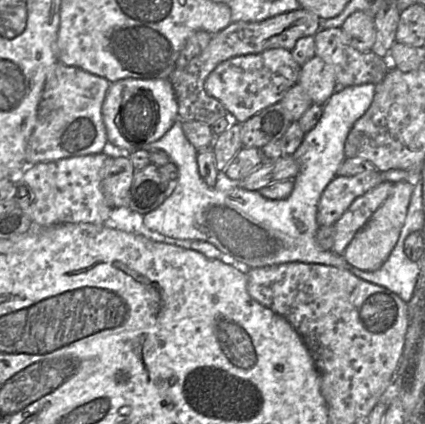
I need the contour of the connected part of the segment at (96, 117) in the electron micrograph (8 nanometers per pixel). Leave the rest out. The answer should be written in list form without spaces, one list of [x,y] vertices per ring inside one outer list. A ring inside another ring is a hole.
[[[58,62],[51,70],[39,103],[36,124],[26,147],[26,163],[106,152],[109,148],[102,105],[110,82],[81,68]]]

